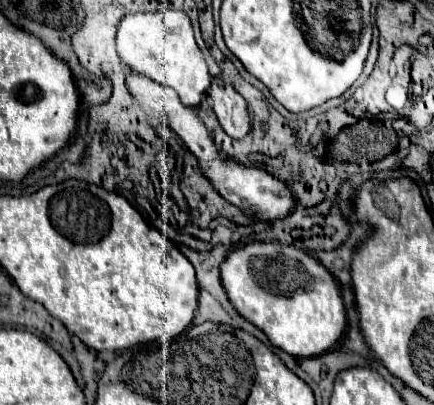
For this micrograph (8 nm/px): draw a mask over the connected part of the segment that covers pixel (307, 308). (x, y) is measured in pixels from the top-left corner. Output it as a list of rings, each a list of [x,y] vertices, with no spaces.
[[[280,241],[248,243],[228,253],[226,261],[220,265],[220,271],[224,289],[228,291],[228,299],[232,301],[236,311],[250,323],[254,323],[258,329],[262,329],[272,345],[284,349],[292,357],[306,359],[322,355],[342,339],[346,329],[346,309],[340,287],[334,275],[324,269],[324,265],[314,255]]]

